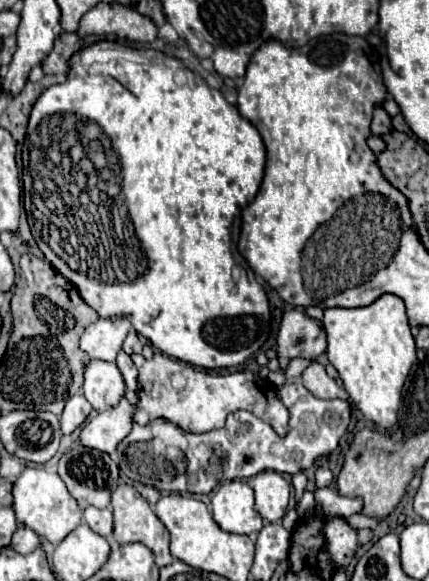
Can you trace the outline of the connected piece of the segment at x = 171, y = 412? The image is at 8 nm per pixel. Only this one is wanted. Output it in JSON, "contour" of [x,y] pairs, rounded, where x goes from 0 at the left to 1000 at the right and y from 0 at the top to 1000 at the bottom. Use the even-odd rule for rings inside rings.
{"contour":[[[361,608],[352,621],[343,621],[333,611],[310,611],[310,621],[324,635],[324,670],[319,670],[324,697],[310,721],[324,731],[343,731],[347,725],[375,718],[403,725],[408,731],[417,731],[441,745],[483,745],[497,738],[515,738],[534,711],[576,704],[594,711],[604,721],[613,721],[618,728],[627,728],[650,752],[664,752],[674,742],[669,701],[650,690],[636,659],[632,659],[632,676],[618,656],[608,663],[604,642],[562,639],[562,642],[506,645],[497,639],[464,635],[441,625],[389,614],[380,608]]]}

